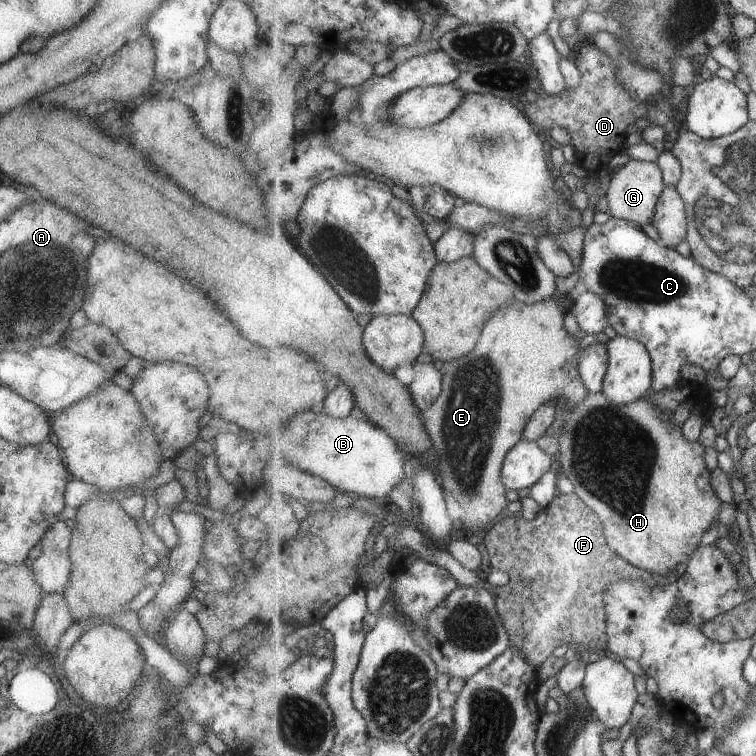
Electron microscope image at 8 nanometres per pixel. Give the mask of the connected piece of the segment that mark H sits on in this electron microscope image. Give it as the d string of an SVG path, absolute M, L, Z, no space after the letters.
M652 391L640 400L631 404L618 404L611 400L604 392L603 393L590 393L589 396L575 409L572 410L568 421L563 427L563 432L559 435L560 451L557 455L557 465L562 472L572 481L575 486L575 492L599 514L600 519L603 521L607 532L607 538L611 548L625 560L639 568L651 571L652 573L667 576L668 572L672 572L682 564L682 562L689 563L695 553L699 550L698 544L702 540L702 536L714 526L719 524L720 512L722 512L722 498L718 496L716 488L712 486L712 470L708 468L706 462L706 450L708 448L698 441L689 440L680 427L673 420L673 413L662 409L655 403L651 397Z

